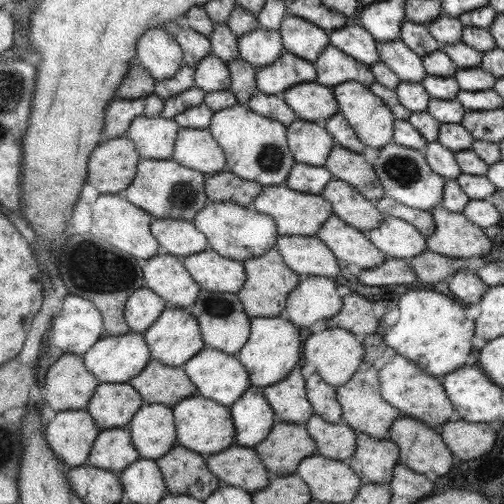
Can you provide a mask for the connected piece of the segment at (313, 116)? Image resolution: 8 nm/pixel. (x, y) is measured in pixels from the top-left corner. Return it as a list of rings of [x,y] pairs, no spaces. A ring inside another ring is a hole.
[[[315,81],[294,84],[280,96],[296,119],[324,123],[338,113],[337,101],[331,88]]]

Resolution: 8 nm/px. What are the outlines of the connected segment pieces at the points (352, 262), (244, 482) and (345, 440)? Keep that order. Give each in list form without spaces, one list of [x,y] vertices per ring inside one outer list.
[[[333,214],[319,227],[315,236],[329,248],[338,262],[347,266],[371,269],[385,260],[383,252],[373,246],[365,233],[345,224]]]
[[[229,446],[206,456],[206,467],[222,484],[239,486],[247,492],[257,492],[267,486],[267,469],[257,452],[251,448]]]
[[[313,414],[304,425],[309,436],[315,441],[317,455],[345,461],[356,449],[357,432],[345,422],[331,424]]]

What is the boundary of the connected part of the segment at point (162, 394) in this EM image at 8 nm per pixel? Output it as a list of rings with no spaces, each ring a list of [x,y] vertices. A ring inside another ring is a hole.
[[[153,359],[128,383],[140,394],[143,404],[172,407],[179,400],[198,394],[182,368],[170,367]]]

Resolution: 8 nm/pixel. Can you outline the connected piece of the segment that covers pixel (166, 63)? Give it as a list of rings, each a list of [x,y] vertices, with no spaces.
[[[164,28],[147,29],[135,41],[135,58],[155,81],[171,78],[182,65],[183,52],[174,36]]]

